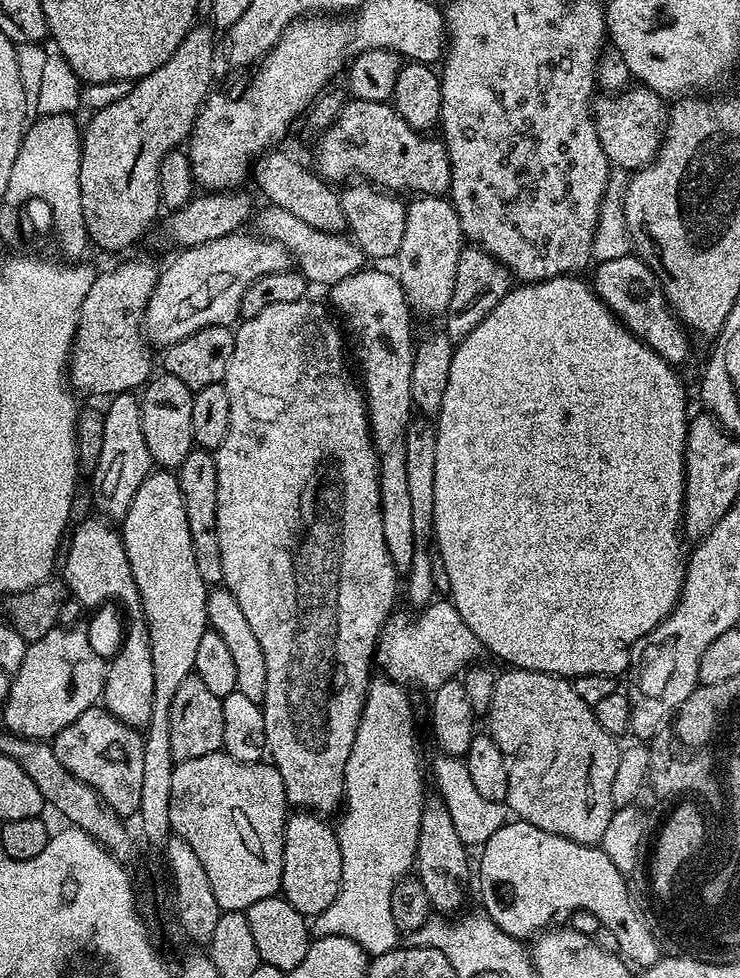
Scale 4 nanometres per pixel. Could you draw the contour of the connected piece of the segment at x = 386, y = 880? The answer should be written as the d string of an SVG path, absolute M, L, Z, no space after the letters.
M373 679L364 699L364 709L354 738L354 750L346 758L344 779L344 803L339 817L336 837L342 850L342 886L338 886L338 898L314 917L310 924L313 937L341 936L358 942L369 957L386 954L397 947L398 933L394 926L394 913L390 910L390 894L398 881L413 871L418 846L418 826L426 793L424 772L420 769L420 740L416 737L416 720L412 717L412 704L401 685L390 679Z

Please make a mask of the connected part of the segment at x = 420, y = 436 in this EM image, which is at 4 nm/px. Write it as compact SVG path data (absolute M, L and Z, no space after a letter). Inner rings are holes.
M414 418L406 430L406 483L410 494L410 507L414 518L414 548L408 576L408 600L415 606L432 603L437 595L434 590L431 562L434 557L434 458L438 455L436 425L428 418ZM429 548L429 549L428 549Z

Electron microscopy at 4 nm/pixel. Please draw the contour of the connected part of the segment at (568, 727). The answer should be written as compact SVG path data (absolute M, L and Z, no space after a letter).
M509 667L504 671L508 672L501 671L494 682L494 698L490 698L486 713L486 732L494 738L498 750L502 750L508 767L506 804L511 815L538 830L546 830L546 834L558 834L579 844L599 845L614 811L614 770L618 770L622 751L621 745L616 745L617 737L598 726L592 705L574 694L571 679L525 668Z

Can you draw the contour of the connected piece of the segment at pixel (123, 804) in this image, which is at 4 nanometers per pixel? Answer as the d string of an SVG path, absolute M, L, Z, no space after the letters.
M94 706L70 726L66 726L51 741L58 762L70 770L82 782L86 782L98 793L102 800L115 810L122 818L135 817L142 802L142 750L143 735L131 728L126 722L114 718L103 706Z

